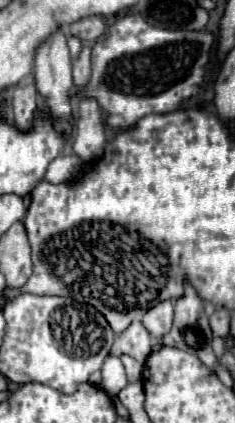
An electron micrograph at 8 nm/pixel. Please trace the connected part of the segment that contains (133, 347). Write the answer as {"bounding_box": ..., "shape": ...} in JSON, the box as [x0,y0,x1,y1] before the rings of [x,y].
{"bounding_box":[111,320,151,362],"shape":[[[135,320],[121,336],[115,338],[111,352],[113,354],[127,354],[139,362],[145,362],[147,356],[151,354],[151,336],[145,330],[145,326],[139,320]]]}

